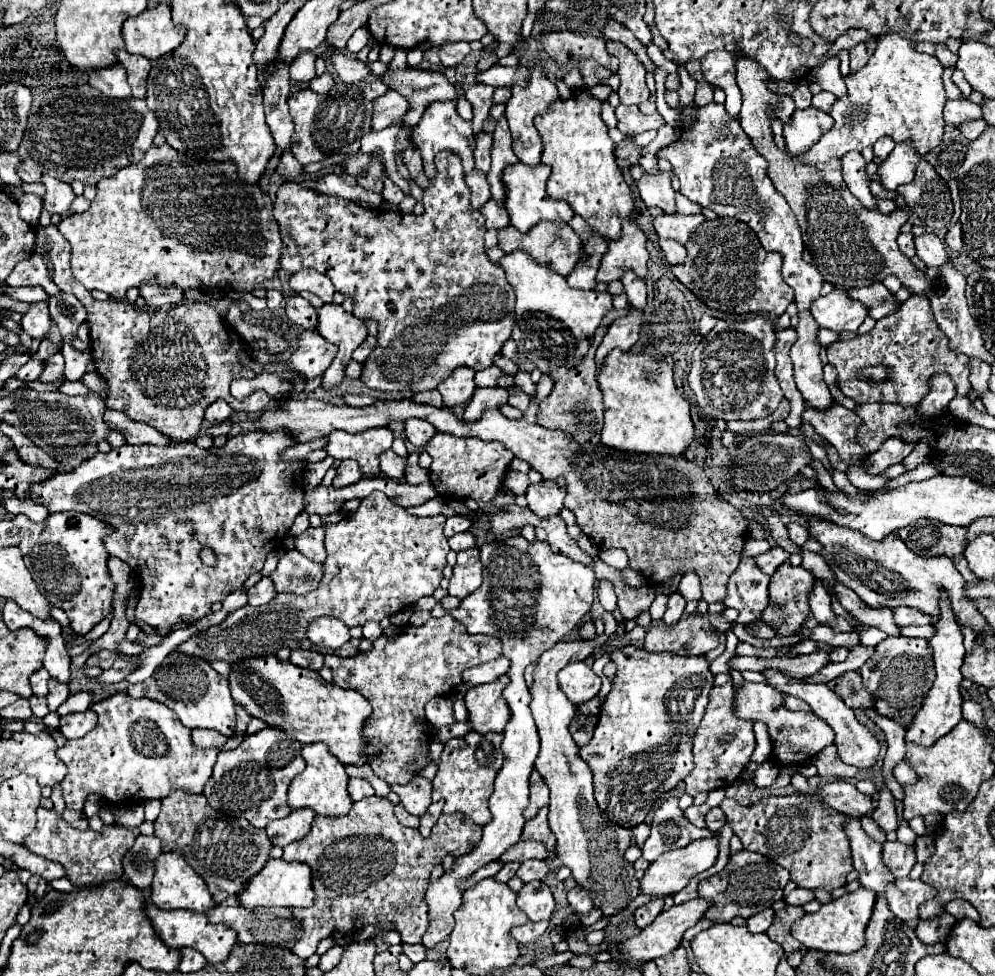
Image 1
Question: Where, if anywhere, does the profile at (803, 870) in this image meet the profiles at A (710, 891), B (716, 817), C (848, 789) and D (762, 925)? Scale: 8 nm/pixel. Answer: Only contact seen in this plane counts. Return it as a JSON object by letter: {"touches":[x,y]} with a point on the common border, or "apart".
{"A":{"touches":[770,859]},"B":{"touches":[723,813]},"C":{"touches":[830,805]},"D":"apart"}

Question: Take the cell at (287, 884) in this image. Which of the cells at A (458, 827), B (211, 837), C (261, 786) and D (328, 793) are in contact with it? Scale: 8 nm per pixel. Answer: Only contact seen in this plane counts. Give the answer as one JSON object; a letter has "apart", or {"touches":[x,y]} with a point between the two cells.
{"A":{"touches":[311,881]},"B":{"touches":[252,877]},"C":"apart","D":"apart"}

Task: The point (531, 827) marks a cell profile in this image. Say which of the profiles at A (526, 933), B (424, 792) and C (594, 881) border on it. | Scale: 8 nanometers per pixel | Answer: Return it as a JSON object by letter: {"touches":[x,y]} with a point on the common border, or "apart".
{"A":"apart","B":"apart","C":{"touches":[552,831]}}

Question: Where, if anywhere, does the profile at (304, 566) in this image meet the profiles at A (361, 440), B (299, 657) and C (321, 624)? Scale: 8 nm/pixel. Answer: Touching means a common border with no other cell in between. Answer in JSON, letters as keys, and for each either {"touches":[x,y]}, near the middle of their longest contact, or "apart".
{"A":"apart","B":"apart","C":"apart"}

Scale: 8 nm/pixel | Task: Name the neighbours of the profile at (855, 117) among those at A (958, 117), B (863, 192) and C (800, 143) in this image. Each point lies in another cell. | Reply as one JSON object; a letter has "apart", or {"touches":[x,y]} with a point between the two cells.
{"A":{"touches":[942,112]},"B":{"touches":[849,152]},"C":{"touches":[822,135]}}

